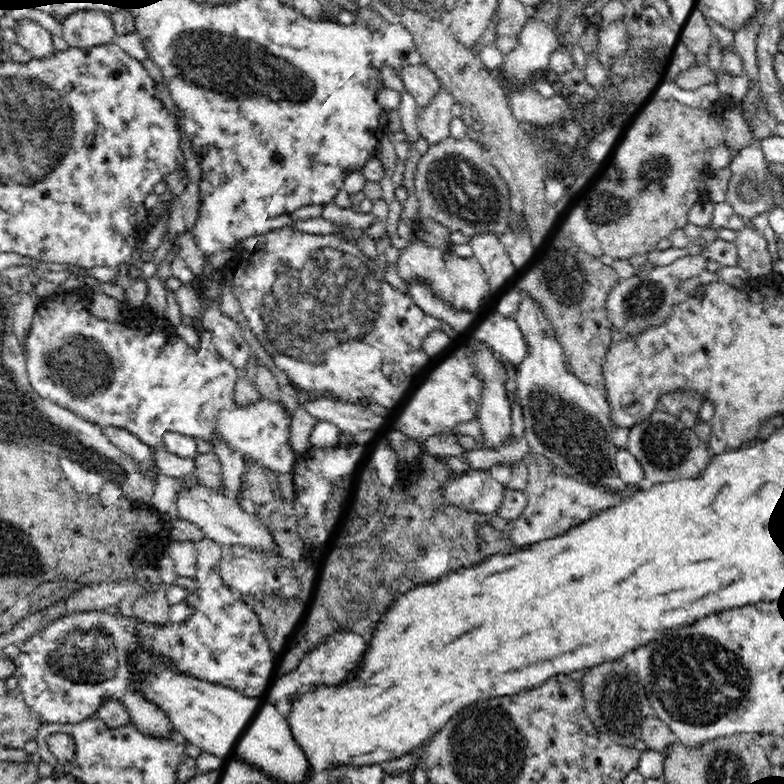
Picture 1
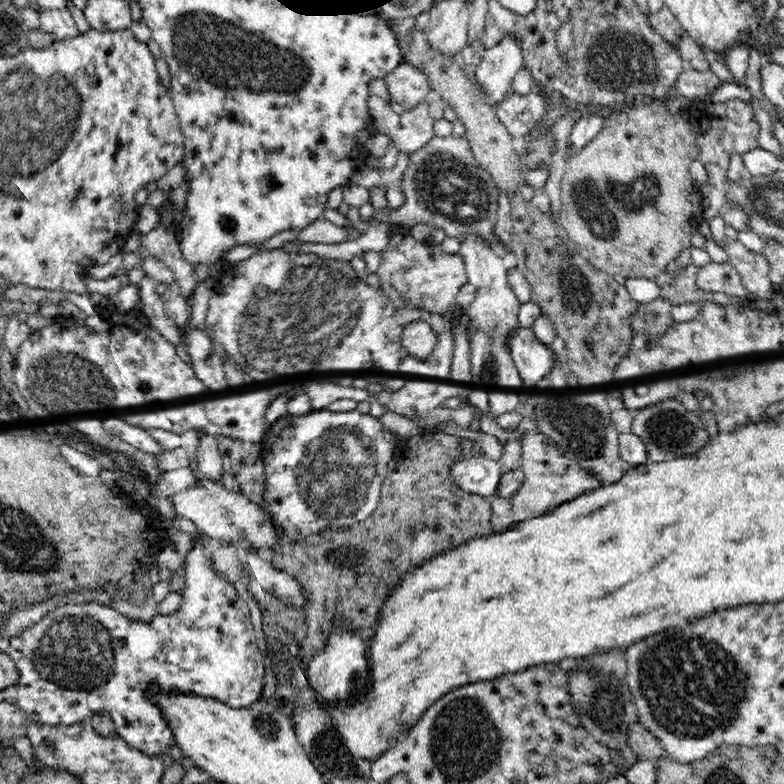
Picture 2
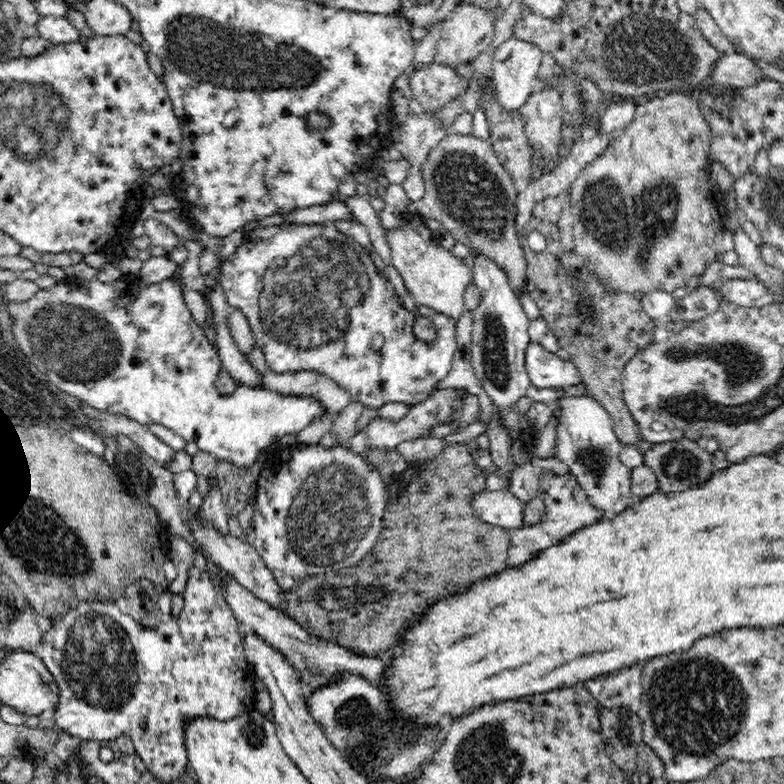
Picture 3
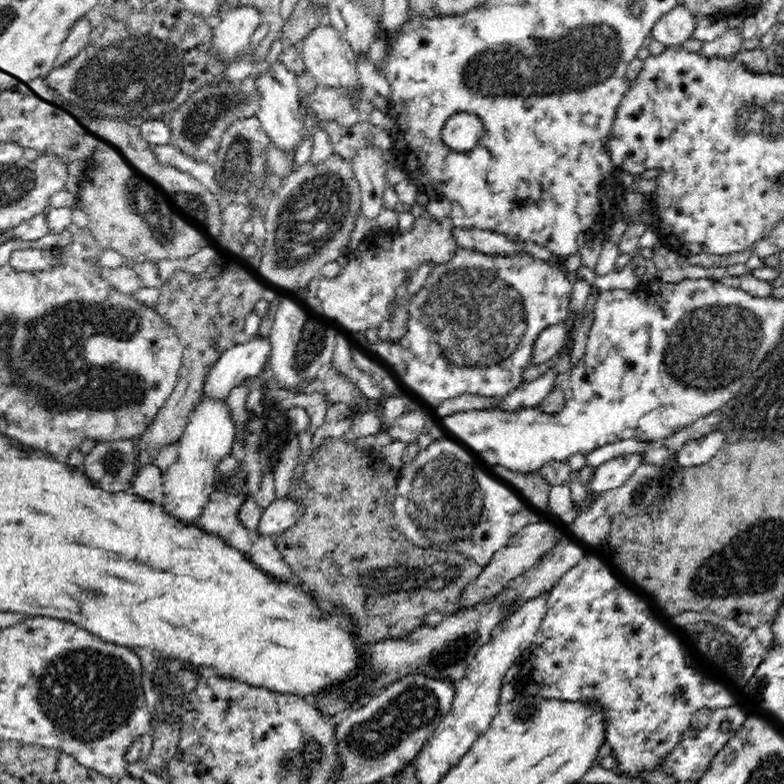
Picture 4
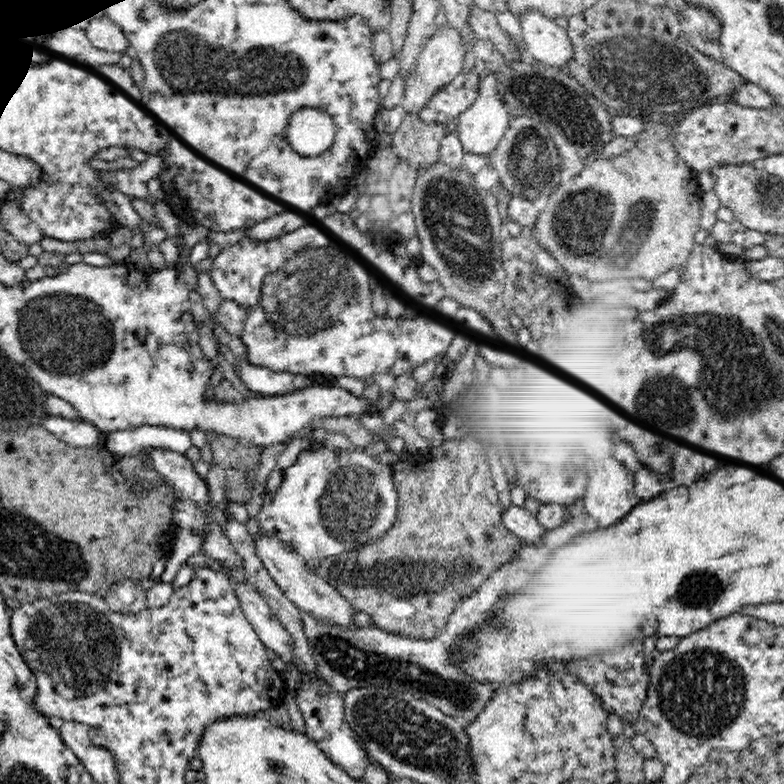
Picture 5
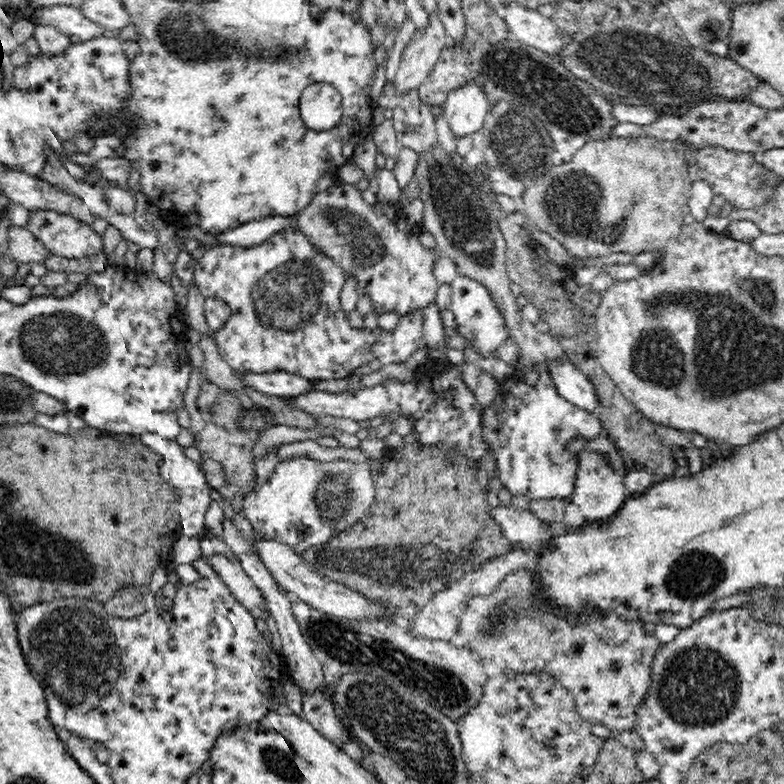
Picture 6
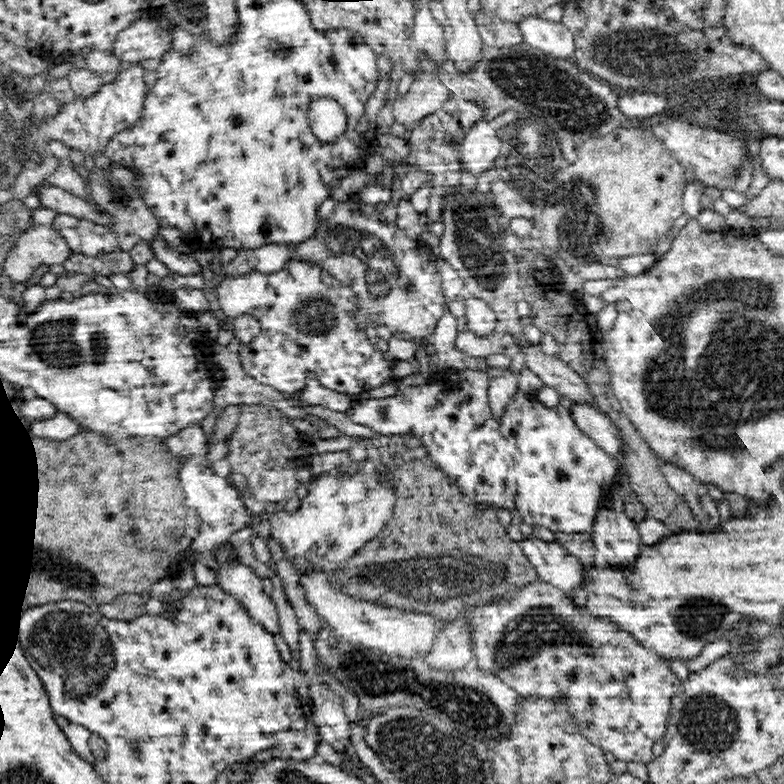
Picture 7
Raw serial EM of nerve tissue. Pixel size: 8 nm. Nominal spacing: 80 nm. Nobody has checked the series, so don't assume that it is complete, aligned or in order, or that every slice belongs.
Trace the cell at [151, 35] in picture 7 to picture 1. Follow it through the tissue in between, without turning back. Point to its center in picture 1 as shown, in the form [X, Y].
[85, 30]

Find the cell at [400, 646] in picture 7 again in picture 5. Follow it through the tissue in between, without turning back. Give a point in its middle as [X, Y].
[308, 591]

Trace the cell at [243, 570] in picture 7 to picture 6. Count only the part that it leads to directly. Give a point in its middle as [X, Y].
[237, 582]

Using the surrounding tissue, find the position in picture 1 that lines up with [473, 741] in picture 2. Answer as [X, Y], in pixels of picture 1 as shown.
[496, 753]

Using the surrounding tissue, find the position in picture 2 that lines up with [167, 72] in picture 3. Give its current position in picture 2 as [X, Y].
[169, 72]

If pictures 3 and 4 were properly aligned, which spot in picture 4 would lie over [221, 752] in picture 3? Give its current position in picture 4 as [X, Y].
[569, 727]

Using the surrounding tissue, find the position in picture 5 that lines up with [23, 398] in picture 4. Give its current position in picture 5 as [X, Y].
[759, 415]

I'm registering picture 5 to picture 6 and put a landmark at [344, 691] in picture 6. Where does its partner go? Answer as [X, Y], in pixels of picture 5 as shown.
[359, 711]

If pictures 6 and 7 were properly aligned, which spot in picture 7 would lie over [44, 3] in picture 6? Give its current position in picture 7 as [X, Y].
[68, 41]

